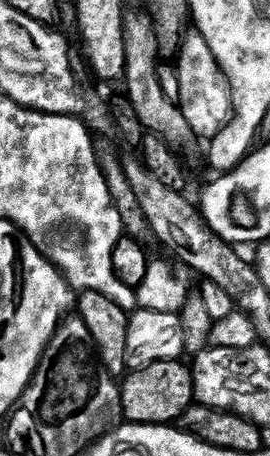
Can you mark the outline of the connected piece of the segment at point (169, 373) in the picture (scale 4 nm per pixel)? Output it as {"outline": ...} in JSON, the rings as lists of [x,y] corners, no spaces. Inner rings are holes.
{"outline":[[[153,361],[131,373],[119,385],[121,412],[126,422],[172,426],[180,422],[182,415],[194,404],[193,370],[188,364],[184,365],[181,361]]]}

